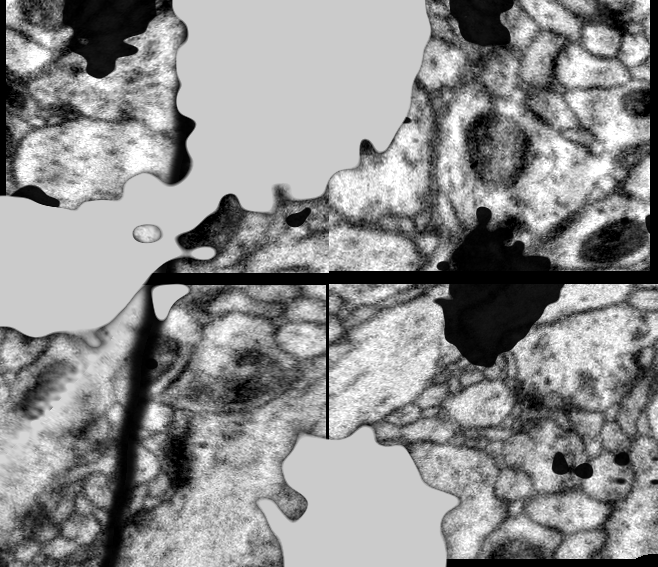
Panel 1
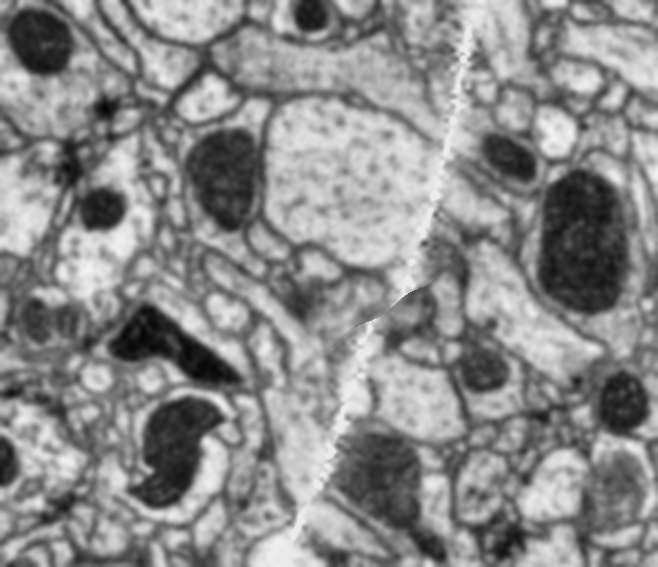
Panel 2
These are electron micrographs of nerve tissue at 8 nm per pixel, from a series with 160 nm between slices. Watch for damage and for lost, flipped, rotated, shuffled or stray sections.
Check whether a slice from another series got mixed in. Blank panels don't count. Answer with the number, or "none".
none

